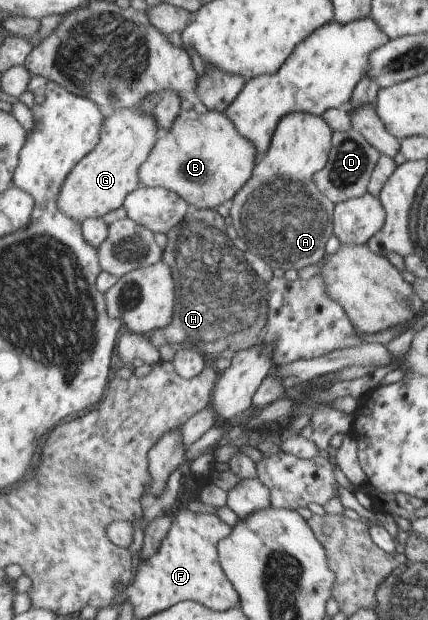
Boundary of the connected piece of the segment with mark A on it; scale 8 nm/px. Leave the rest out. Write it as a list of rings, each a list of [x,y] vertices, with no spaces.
[[[295,113],[281,119],[269,150],[257,158],[250,180],[232,200],[229,222],[234,236],[245,241],[247,251],[256,251],[279,271],[286,272],[323,263],[323,259],[327,259],[327,247],[331,247],[331,239],[335,239],[335,205],[327,200],[313,181],[313,175],[327,165],[332,133],[333,129],[321,116]]]

